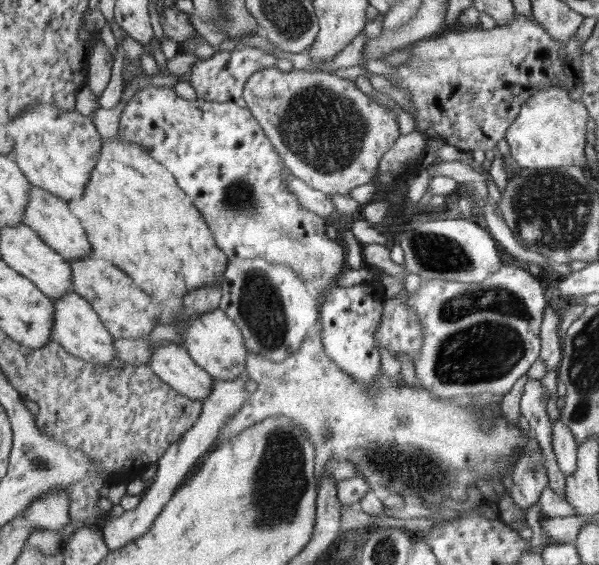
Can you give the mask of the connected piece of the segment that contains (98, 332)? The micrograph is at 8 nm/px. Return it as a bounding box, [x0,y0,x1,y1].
[52,290,117,366]

